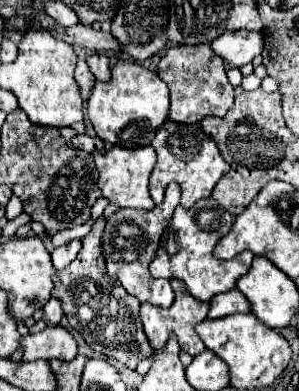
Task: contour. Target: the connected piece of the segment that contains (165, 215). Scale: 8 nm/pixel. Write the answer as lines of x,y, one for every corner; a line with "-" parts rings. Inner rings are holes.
169,183
165,189
165,199
161,205
157,205
151,211
135,211
135,209
119,209
107,219
107,227
103,233
103,255
107,261
107,271
113,279
117,279
125,291
141,301
149,301
157,307
169,307
173,303
173,289
167,279
155,279
149,275
149,263
155,257
155,251
159,247
159,239
179,205
179,185

